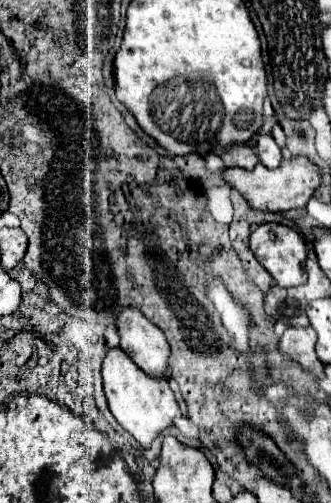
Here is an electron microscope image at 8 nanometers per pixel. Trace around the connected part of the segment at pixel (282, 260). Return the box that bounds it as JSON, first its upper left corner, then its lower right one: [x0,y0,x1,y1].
[250,222,306,286]

